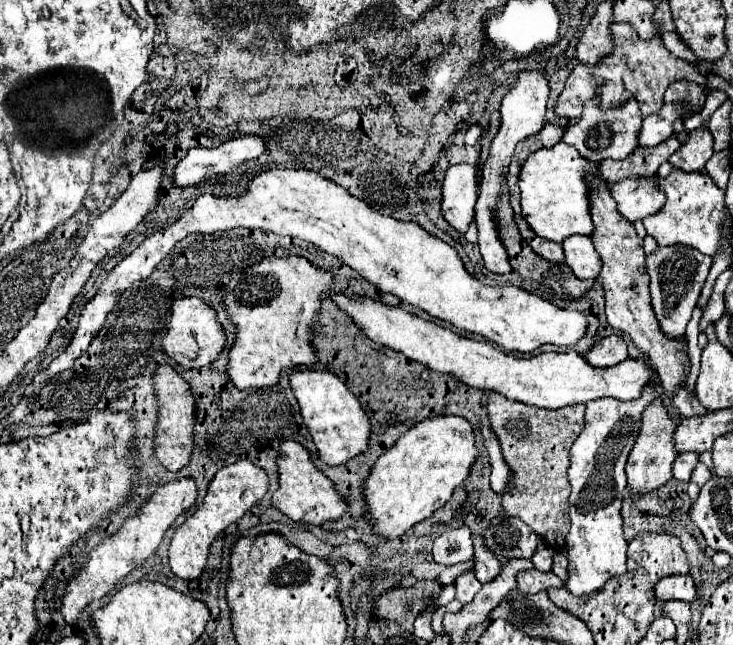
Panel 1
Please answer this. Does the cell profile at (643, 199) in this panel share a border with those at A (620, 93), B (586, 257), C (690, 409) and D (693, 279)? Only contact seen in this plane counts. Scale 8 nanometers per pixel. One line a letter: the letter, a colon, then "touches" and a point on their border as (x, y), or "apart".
A: apart
B: apart
C: touches (617, 207)
D: apart

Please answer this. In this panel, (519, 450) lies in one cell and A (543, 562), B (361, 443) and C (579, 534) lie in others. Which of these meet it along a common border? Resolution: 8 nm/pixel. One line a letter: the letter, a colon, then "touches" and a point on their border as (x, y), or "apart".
A: touches (549, 545)
B: apart
C: touches (567, 477)

